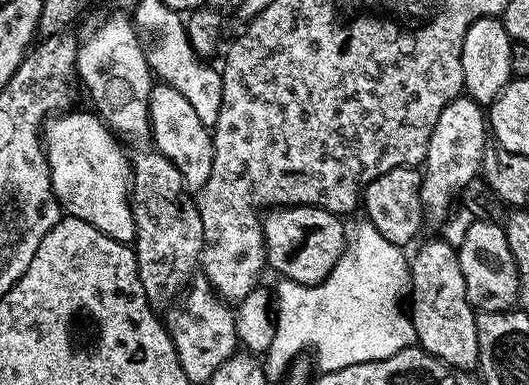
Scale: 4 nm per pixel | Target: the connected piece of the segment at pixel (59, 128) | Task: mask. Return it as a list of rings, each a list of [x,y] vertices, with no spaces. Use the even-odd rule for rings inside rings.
[[[68,110],[63,114],[56,114],[45,123],[42,129],[42,147],[48,158],[48,169],[52,175],[52,189],[56,201],[67,215],[82,218],[82,222],[90,222],[102,234],[114,238],[118,242],[131,245],[136,238],[136,227],[132,217],[132,160],[124,153],[119,139],[96,114],[95,111],[76,112]]]

